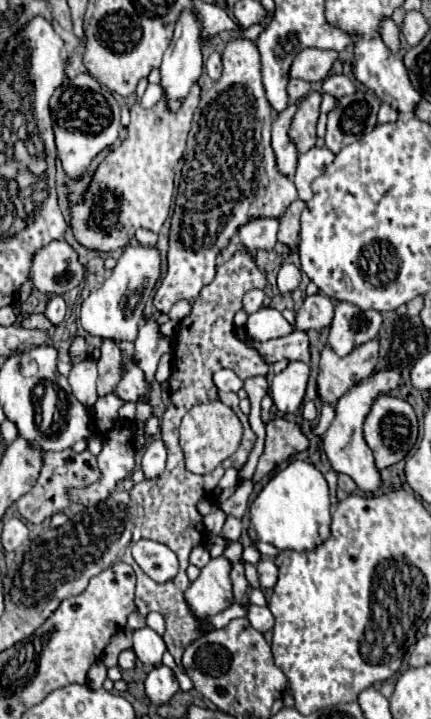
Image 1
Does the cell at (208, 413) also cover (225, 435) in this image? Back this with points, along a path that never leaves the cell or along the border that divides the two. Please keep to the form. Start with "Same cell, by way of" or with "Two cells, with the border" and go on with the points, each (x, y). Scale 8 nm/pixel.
Same cell, by way of (225, 431)

